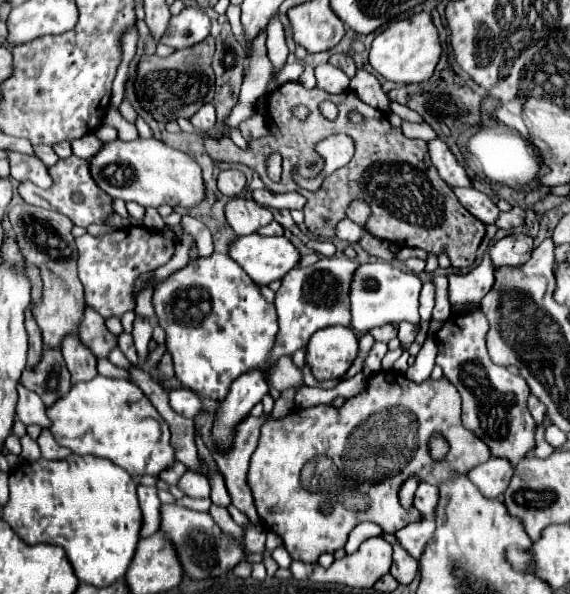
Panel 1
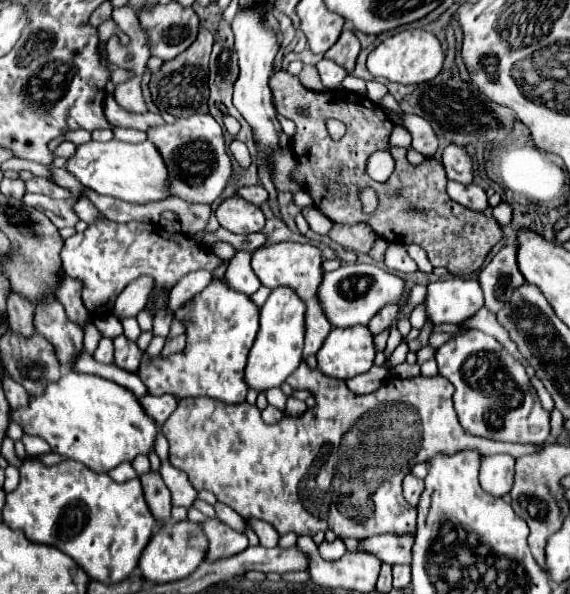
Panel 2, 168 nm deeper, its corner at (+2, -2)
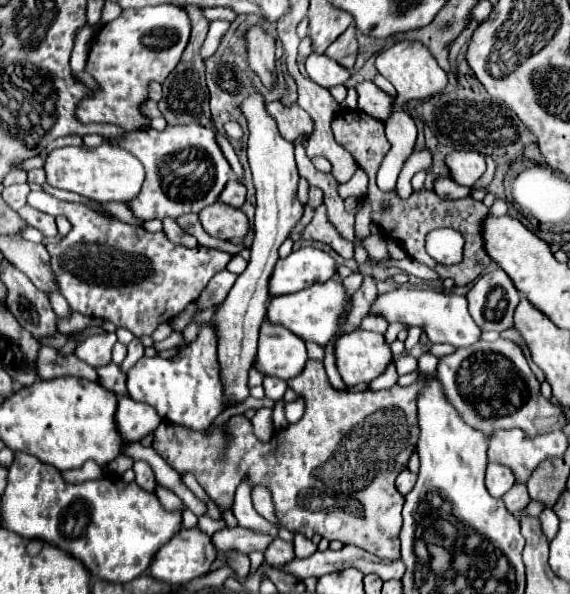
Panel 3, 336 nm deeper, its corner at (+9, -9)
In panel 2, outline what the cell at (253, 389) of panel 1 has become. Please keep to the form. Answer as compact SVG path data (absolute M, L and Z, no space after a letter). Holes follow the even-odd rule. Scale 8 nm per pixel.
M276 287L260 309L260 331L258 331L254 347L248 355L248 365L244 371L244 381L246 381L248 389L262 393L272 387L280 387L286 381L286 377L302 361L304 333L306 333L304 299L298 297L296 291L290 287Z

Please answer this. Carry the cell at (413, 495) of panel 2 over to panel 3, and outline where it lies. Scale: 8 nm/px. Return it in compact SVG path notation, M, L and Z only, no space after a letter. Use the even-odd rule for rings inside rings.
M405 468L405 470L399 474L399 478L397 478L397 490L405 496L405 494L409 494L409 490L413 490L415 482L417 482L417 474L415 474L415 472L409 472L409 470Z

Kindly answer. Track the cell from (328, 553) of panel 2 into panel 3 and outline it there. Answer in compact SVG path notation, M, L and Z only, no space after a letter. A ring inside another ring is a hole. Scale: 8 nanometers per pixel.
M293 534L293 544L295 544L295 556L297 558L307 558L309 554L313 554L317 550L317 546L301 534Z

